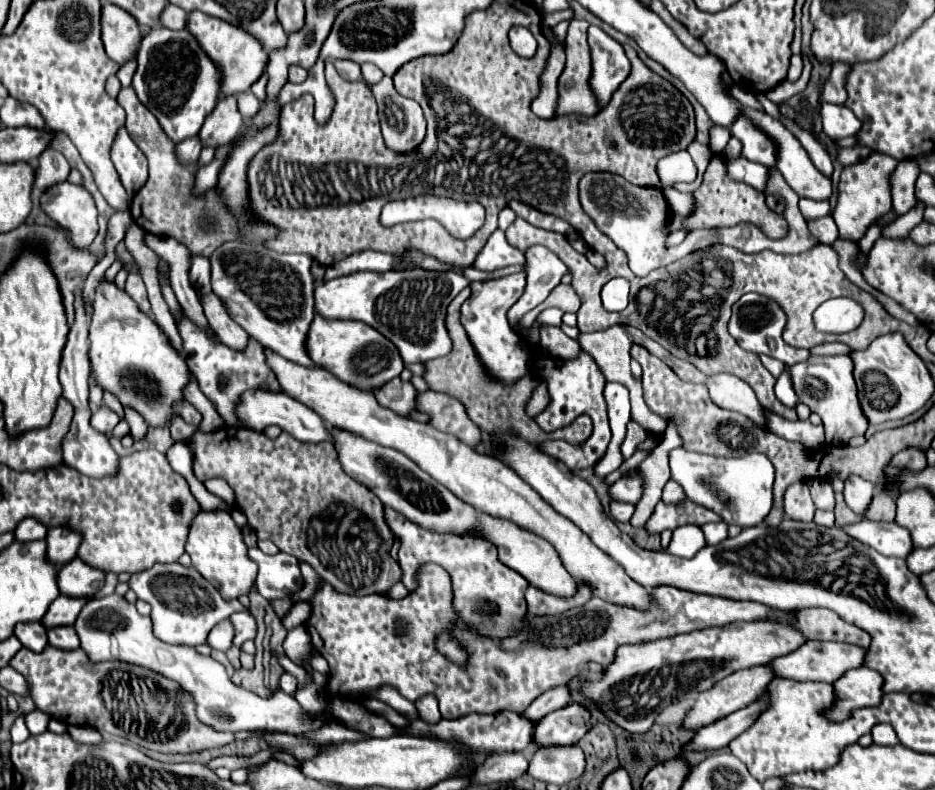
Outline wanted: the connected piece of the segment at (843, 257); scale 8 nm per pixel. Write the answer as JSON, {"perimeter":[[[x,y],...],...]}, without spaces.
{"perimeter":[[[835,240],[833,244],[831,244],[831,248],[837,252],[837,256],[839,256],[839,266],[841,266],[841,270],[843,270],[843,274],[849,278],[849,280],[853,280],[853,284],[857,284],[859,288],[863,288],[863,290],[867,290],[867,288],[871,288],[865,280],[863,280],[863,276],[857,272],[857,270],[853,270],[853,264],[851,264],[851,256],[855,256],[855,252],[857,252],[857,244],[851,244],[851,242],[847,242],[847,240]]]}

